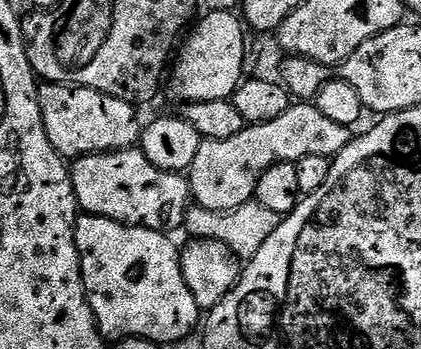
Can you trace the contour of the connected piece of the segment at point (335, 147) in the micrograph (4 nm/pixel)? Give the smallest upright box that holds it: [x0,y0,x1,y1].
[188,102,351,212]

